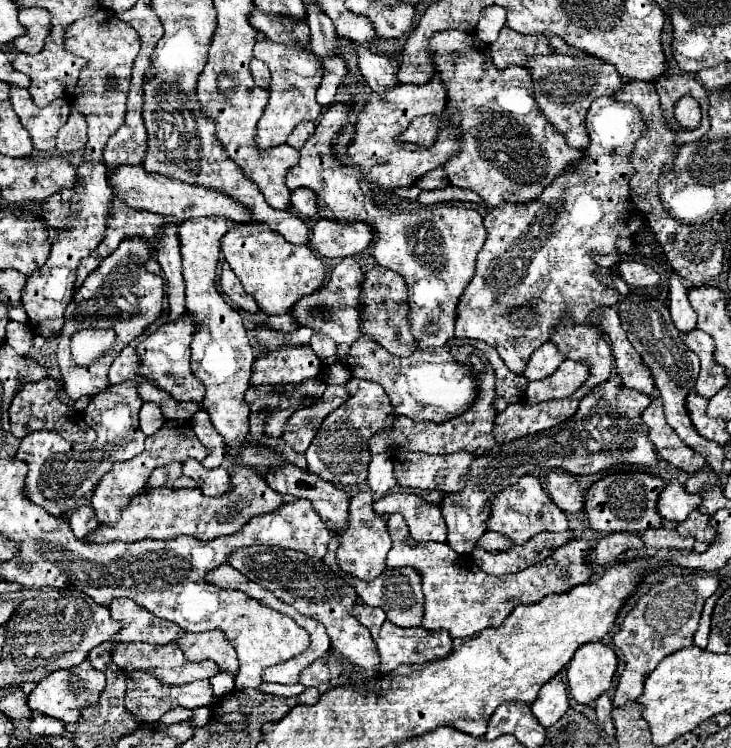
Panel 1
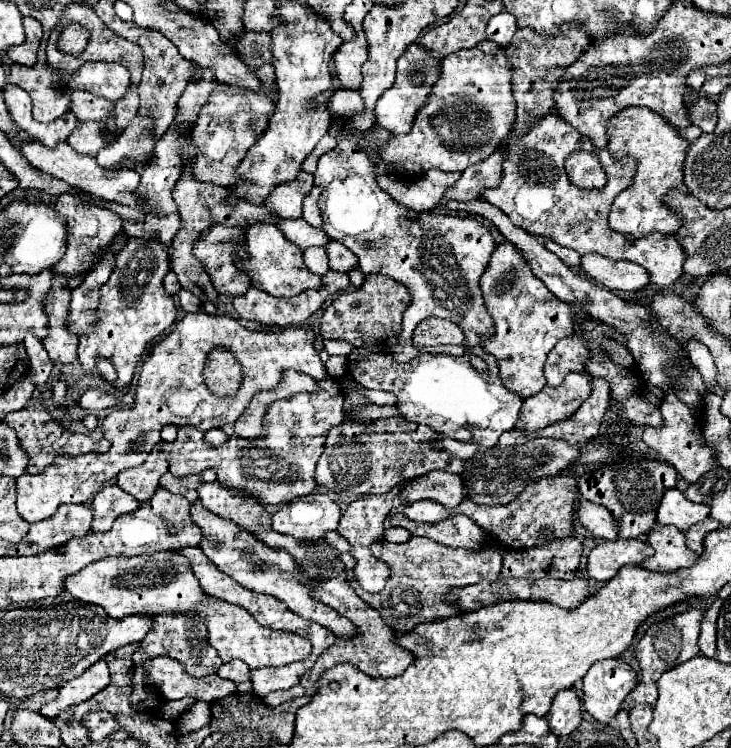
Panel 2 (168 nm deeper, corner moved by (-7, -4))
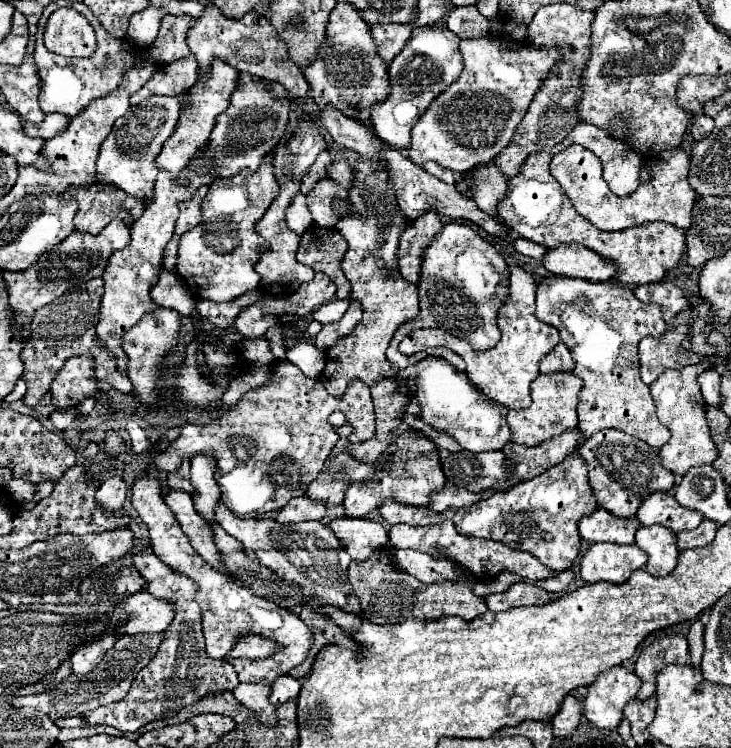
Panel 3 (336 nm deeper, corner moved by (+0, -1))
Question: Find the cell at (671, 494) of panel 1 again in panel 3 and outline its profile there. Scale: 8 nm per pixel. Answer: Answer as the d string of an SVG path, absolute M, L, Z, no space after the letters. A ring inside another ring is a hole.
M652 492L646 496L636 512L636 518L642 526L660 524L676 534L682 530L694 530L702 522L698 512L680 506L678 500L668 492Z

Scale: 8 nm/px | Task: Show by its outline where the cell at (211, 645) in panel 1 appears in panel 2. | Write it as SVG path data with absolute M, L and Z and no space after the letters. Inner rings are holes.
M231 661L217 669L221 677L227 677L237 683L239 693L251 693L251 679L249 679L249 667L243 661Z

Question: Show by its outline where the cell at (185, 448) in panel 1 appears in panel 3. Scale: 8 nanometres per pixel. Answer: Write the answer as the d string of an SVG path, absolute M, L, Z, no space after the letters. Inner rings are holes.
M276 360L272 366L274 374L264 386L246 392L236 406L232 406L220 418L212 416L212 420L208 420L206 426L184 424L180 428L180 436L170 444L170 448L154 458L158 470L174 472L186 456L214 456L218 460L216 482L222 490L222 502L230 512L234 512L240 518L258 518L266 512L284 508L290 502L290 498L304 496L306 486L324 468L330 450L340 438L336 430L328 424L328 416L336 410L336 400L324 390L320 380L306 378L300 372L300 368L296 368L288 360Z

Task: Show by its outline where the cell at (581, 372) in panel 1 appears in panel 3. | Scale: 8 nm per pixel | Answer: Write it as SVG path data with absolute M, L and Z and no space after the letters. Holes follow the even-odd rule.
M558 372L558 374L540 374L532 384L532 404L520 412L508 412L506 420L512 430L512 442L522 446L538 446L554 436L560 436L566 430L574 430L578 426L578 392L582 388L582 380L572 372Z

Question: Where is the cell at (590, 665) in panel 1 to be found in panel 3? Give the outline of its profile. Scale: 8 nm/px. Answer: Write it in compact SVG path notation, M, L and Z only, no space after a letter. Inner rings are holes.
M616 666L596 678L588 686L588 696L584 700L586 718L606 730L616 730L622 722L622 710L632 702L640 690L640 678L624 666Z

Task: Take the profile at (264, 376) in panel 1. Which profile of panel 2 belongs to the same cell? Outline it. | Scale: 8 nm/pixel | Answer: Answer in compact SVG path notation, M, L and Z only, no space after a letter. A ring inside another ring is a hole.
M205 311L187 313L175 325L175 329L161 343L157 343L151 349L151 353L145 357L145 361L141 365L141 379L137 383L137 397L135 397L133 407L127 407L127 409L113 407L109 411L109 415L99 421L103 435L107 435L111 441L111 449L107 453L57 455L55 463L45 467L41 473L33 475L33 473L25 471L17 479L17 511L19 511L19 515L25 517L25 521L35 523L35 521L41 521L45 517L55 515L55 511L59 509L61 503L87 503L87 501L91 501L95 497L95 493L103 489L105 483L115 479L117 473L121 473L129 467L139 467L139 463L143 463L147 459L147 455L151 453L151 449L159 441L159 431L163 425L169 425L169 423L193 425L199 431L209 431L213 427L223 427L227 423L235 423L239 419L239 415L245 411L245 407L249 405L251 397L261 391L275 389L283 377L283 371L287 371L287 369L301 371L301 373L311 375L315 379L329 377L327 369L321 363L321 357L315 349L315 333L309 327L291 327L291 329L283 329L279 333L261 333L261 331L245 329L243 325L239 325L239 321L235 321L233 317L227 317L227 315L209 315ZM215 345L231 347L231 351L235 351L235 357L243 363L243 375L245 375L243 387L239 389L239 395L235 395L231 399L219 399L219 397L211 395L211 391L203 383L203 375L201 375L203 363L205 363L207 351L211 351L211 347L215 347Z

